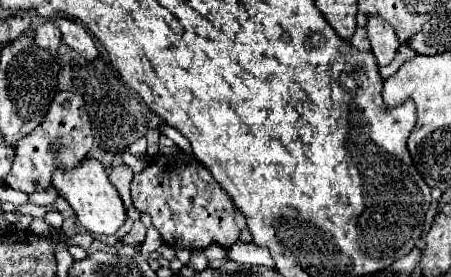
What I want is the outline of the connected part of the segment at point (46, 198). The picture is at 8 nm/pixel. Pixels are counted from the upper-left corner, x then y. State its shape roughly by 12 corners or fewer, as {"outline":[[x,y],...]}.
{"outline":[[56,189],[36,191],[30,203],[52,205],[56,201]]}

